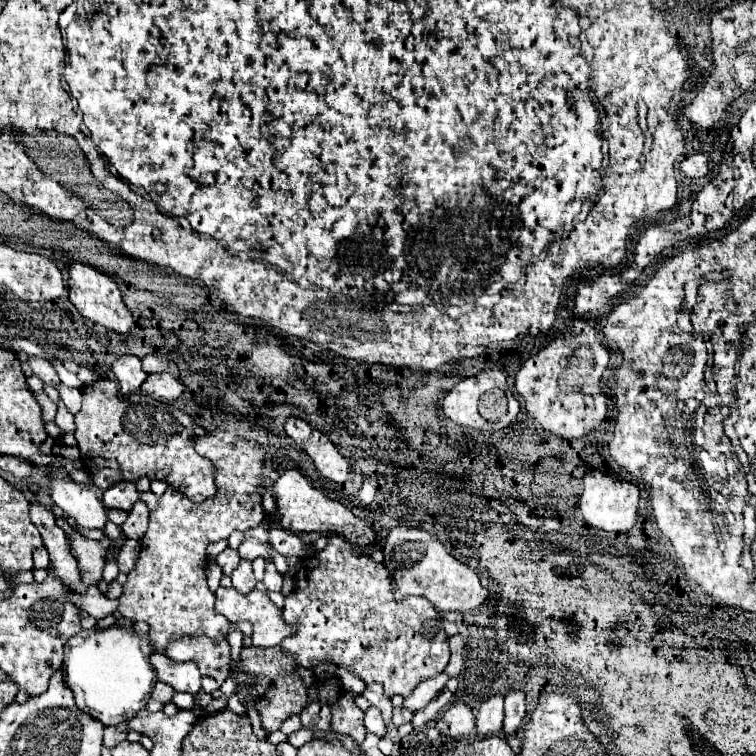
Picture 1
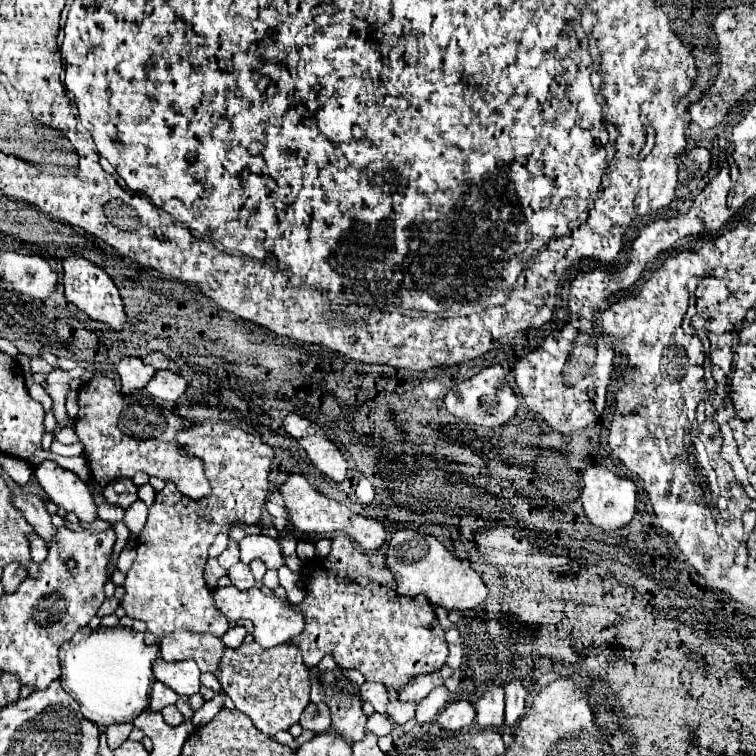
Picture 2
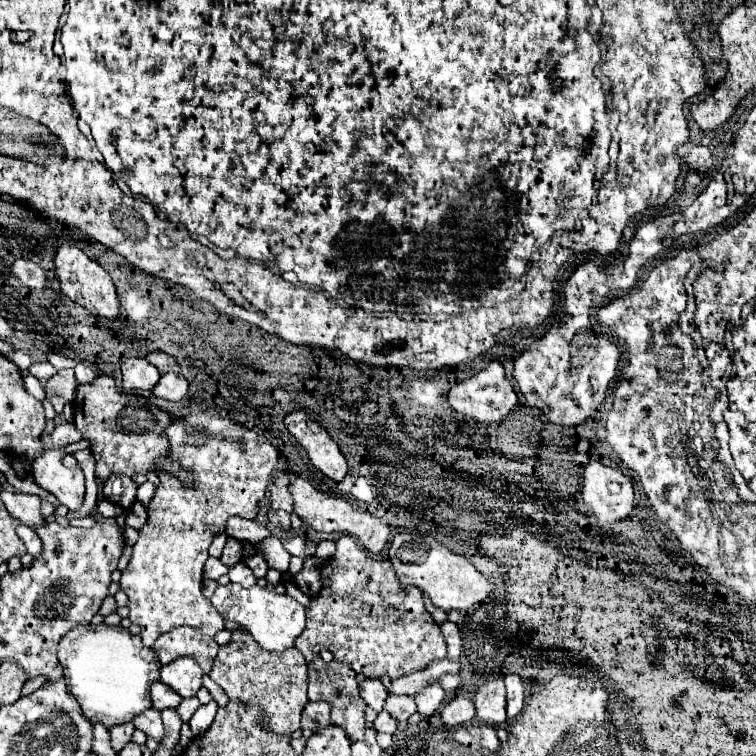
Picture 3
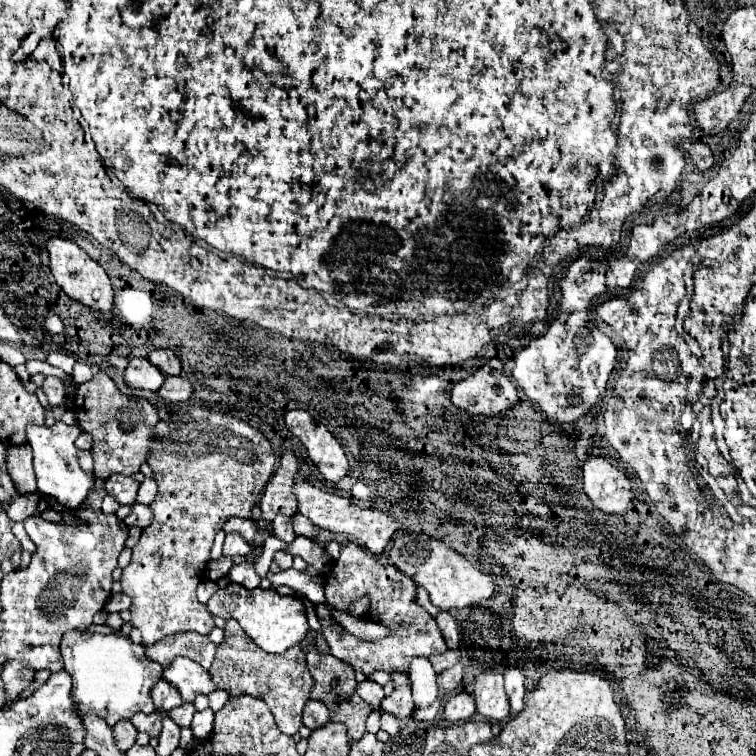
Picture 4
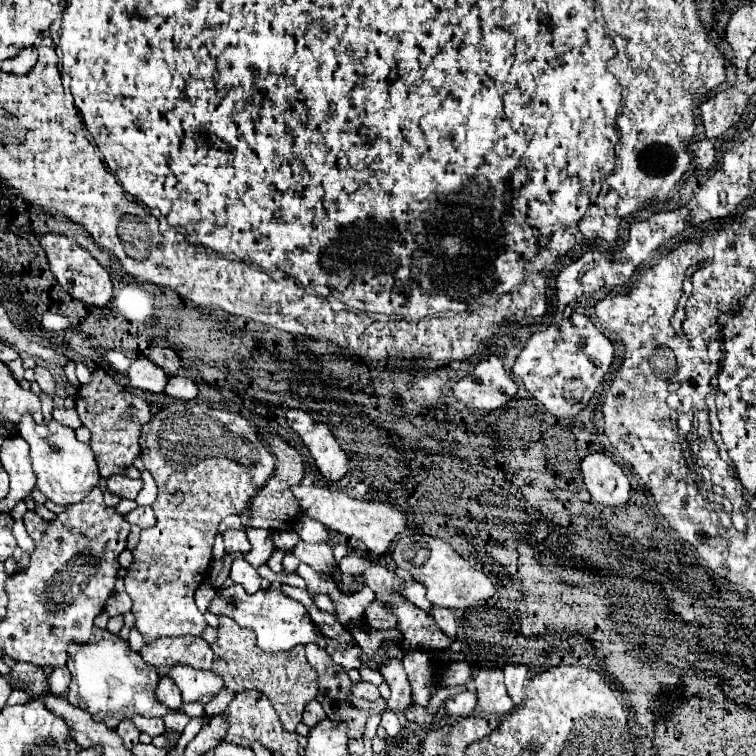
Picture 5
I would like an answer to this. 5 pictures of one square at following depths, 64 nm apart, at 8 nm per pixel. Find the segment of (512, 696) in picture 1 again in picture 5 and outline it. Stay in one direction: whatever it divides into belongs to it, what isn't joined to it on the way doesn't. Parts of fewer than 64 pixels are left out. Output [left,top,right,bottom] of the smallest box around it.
[504,664,528,706]

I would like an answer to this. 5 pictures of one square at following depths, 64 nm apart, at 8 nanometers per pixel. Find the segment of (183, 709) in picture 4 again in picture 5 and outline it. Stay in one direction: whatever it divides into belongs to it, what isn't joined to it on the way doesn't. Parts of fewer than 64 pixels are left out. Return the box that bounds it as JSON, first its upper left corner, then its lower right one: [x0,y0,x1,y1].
[164,710,190,734]

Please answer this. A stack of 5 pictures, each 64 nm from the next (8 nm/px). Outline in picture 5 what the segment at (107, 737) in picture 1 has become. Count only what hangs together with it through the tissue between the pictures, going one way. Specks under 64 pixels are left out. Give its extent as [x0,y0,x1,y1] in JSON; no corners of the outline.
[116,718,140,748]

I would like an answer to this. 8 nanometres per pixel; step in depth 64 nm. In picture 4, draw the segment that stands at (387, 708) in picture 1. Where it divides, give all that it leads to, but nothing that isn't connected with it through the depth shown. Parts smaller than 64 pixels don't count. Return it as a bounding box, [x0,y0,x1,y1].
[356,680,384,710]

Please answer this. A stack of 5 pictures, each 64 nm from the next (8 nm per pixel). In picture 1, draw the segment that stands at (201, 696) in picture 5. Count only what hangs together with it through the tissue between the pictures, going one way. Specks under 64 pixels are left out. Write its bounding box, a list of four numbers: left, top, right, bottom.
[150,652,200,694]

